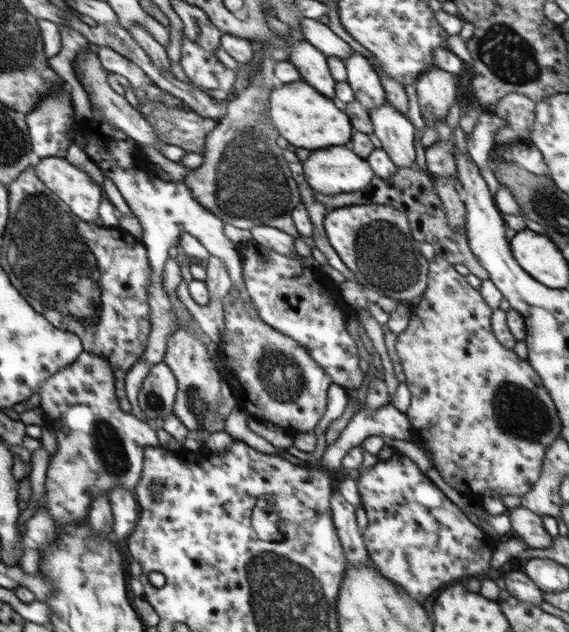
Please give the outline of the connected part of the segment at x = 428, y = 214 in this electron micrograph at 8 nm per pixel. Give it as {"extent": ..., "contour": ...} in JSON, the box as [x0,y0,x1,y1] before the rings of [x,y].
{"extent":[313,168,489,281],"contour":[[[398,168],[389,178],[373,177],[371,184],[365,189],[357,190],[349,194],[323,195],[313,191],[315,200],[325,205],[328,210],[340,207],[349,207],[367,204],[385,204],[391,206],[407,215],[410,231],[413,240],[418,242],[429,242],[435,249],[436,254],[440,254],[447,262],[451,264],[463,264],[471,274],[478,276],[482,281],[489,279],[489,273],[479,264],[477,258],[472,253],[468,245],[466,229],[453,230],[448,225],[445,208],[439,199],[438,194],[433,192],[434,179],[428,174],[419,171],[419,168]]]}

